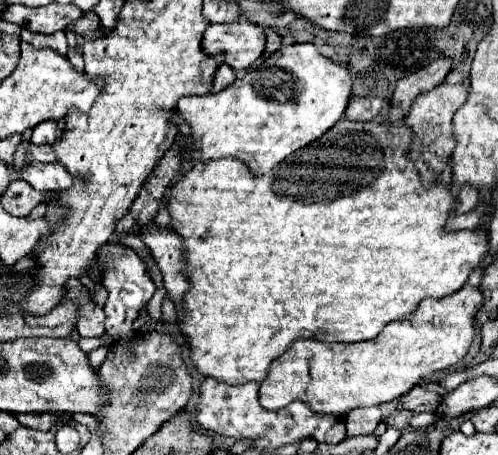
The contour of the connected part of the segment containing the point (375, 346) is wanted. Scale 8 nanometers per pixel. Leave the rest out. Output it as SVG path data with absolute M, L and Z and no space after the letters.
M466 283L460 291L456 291L454 295L448 295L444 299L424 299L418 309L408 315L408 319L396 319L396 321L390 321L374 339L370 341L360 341L360 343L324 343L324 341L306 341L306 339L300 339L296 341L282 357L278 357L276 361L272 361L272 367L268 371L268 377L260 383L260 403L264 405L264 409L284 409L288 407L290 403L294 401L302 401L306 403L308 407L312 407L312 411L318 411L318 413L330 413L330 415L342 415L342 413L348 413L356 407L370 407L370 405L380 405L380 403L388 403L396 397L402 397L406 395L414 385L418 385L422 379L430 377L434 371L440 371L440 369L448 369L452 365L456 365L466 353L468 353L468 347L472 343L472 337L474 337L474 315L472 311L476 311L476 307L480 305L480 287L478 285L470 285Z

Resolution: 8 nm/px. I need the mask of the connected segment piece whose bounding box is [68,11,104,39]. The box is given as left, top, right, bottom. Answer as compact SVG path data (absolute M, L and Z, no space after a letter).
M92 11L84 13L84 19L78 19L68 29L74 31L74 33L78 33L78 35L82 35L82 37L86 37L86 39L92 39L96 35L104 35L104 27L100 25L100 19Z

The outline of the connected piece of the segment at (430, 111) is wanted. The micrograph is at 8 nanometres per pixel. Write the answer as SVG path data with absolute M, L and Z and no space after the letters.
M440 83L438 87L418 95L410 107L410 113L406 115L406 123L414 131L410 155L412 155L414 165L420 171L426 185L430 185L432 181L436 181L442 175L446 161L450 159L450 155L456 147L456 139L452 133L452 117L454 117L456 109L466 101L466 97L468 97L468 85L466 83L458 83L458 85Z

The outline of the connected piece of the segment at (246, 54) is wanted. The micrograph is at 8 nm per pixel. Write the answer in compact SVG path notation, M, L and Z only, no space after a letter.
M238 15L234 23L214 23L204 31L202 47L206 53L224 53L226 63L236 71L248 69L266 47L266 35L260 25L246 15Z

